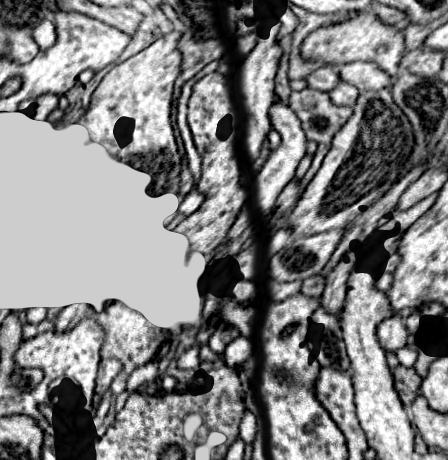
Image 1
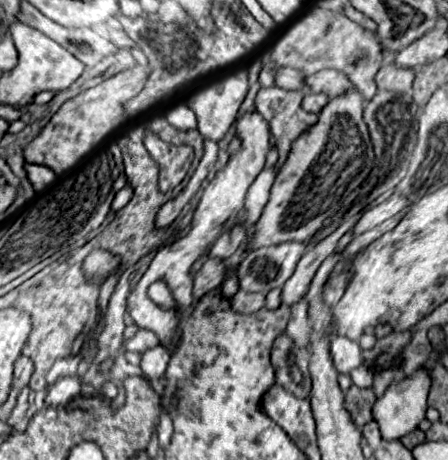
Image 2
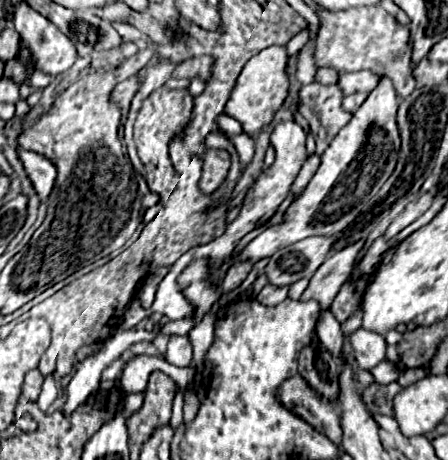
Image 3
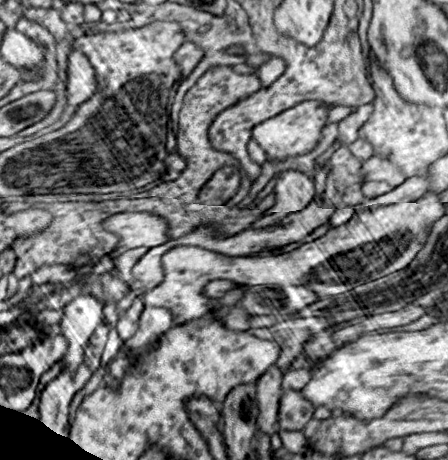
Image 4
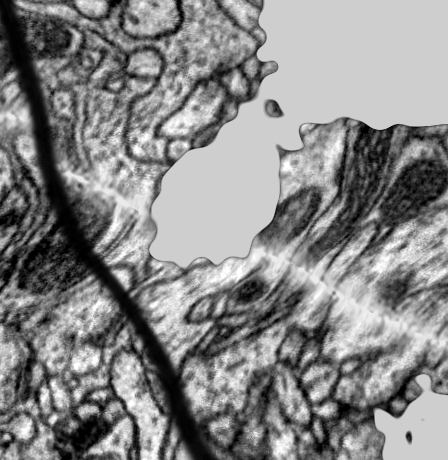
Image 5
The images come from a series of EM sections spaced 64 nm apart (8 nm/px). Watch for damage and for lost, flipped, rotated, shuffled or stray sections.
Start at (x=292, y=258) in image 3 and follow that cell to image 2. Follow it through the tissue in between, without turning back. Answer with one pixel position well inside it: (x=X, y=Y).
(x=267, y=269)

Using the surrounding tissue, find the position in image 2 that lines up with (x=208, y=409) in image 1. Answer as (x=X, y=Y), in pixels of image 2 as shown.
(x=129, y=417)

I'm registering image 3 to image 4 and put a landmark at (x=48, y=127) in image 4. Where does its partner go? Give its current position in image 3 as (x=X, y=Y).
(x=28, y=229)

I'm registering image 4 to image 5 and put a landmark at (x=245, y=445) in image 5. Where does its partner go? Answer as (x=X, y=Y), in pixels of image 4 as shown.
(x=205, y=433)

